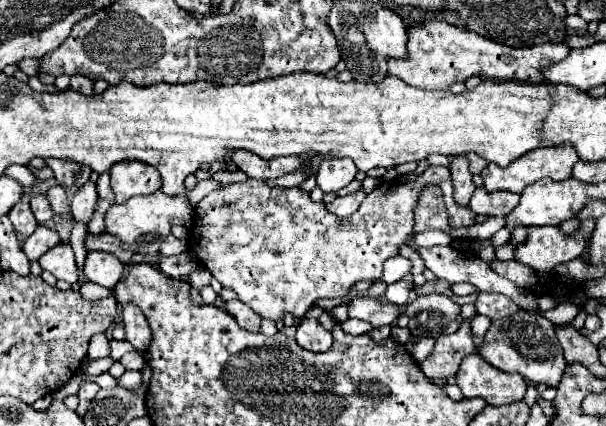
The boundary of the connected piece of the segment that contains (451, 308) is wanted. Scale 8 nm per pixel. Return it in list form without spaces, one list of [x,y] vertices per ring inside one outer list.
[[[422,295],[408,303],[404,313],[410,319],[408,329],[414,339],[438,339],[450,335],[462,323],[460,305],[450,301],[446,295]]]

